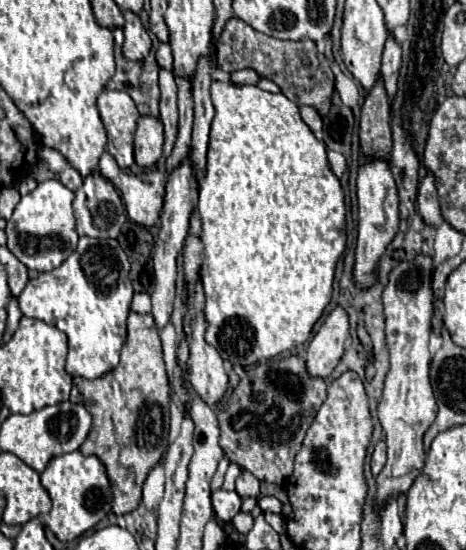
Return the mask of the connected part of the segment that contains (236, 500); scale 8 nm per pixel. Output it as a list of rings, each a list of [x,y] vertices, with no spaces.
[[[216,490],[216,492],[212,492],[212,506],[222,520],[232,520],[240,512],[242,498],[236,492]]]

